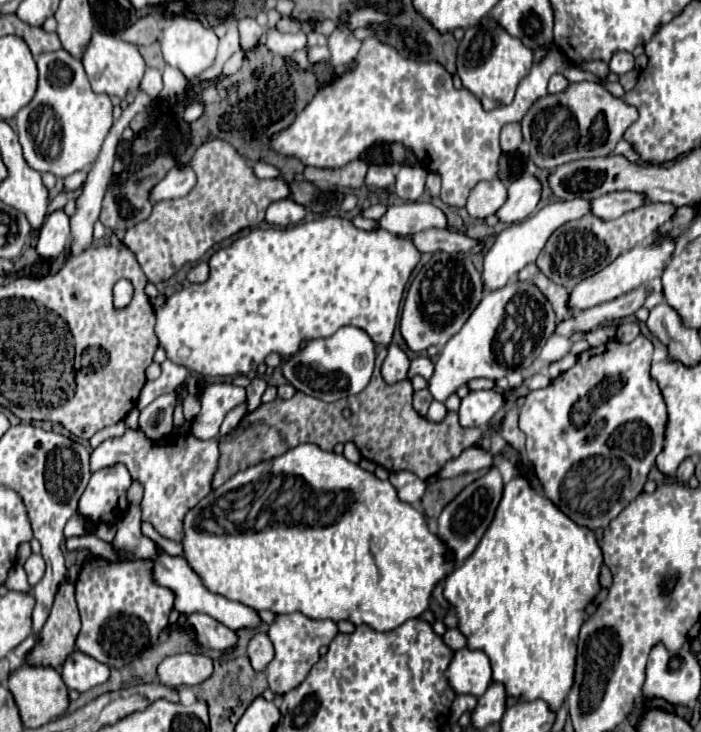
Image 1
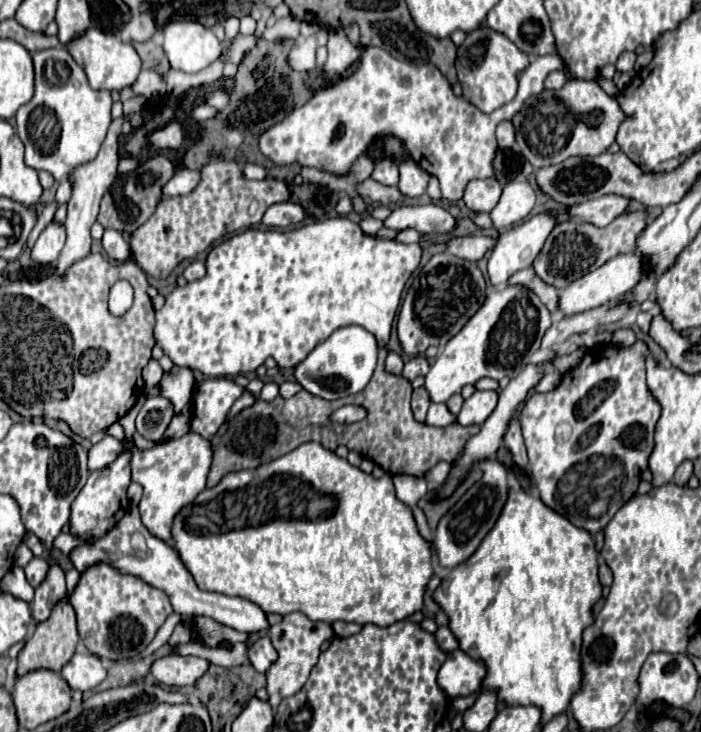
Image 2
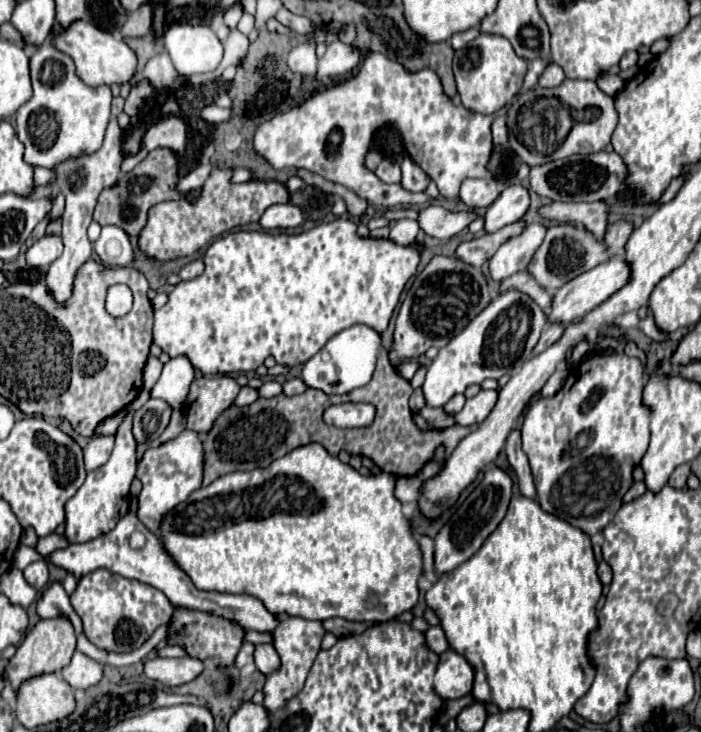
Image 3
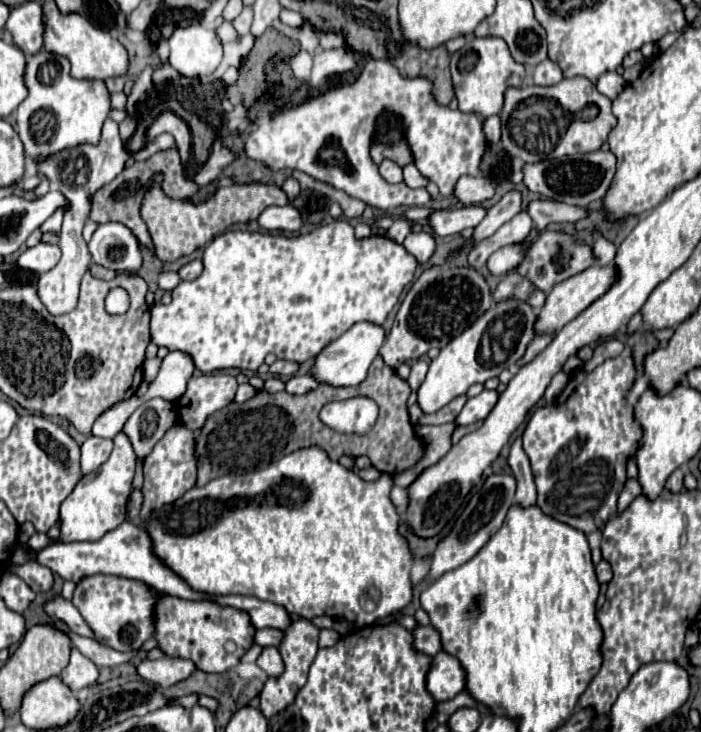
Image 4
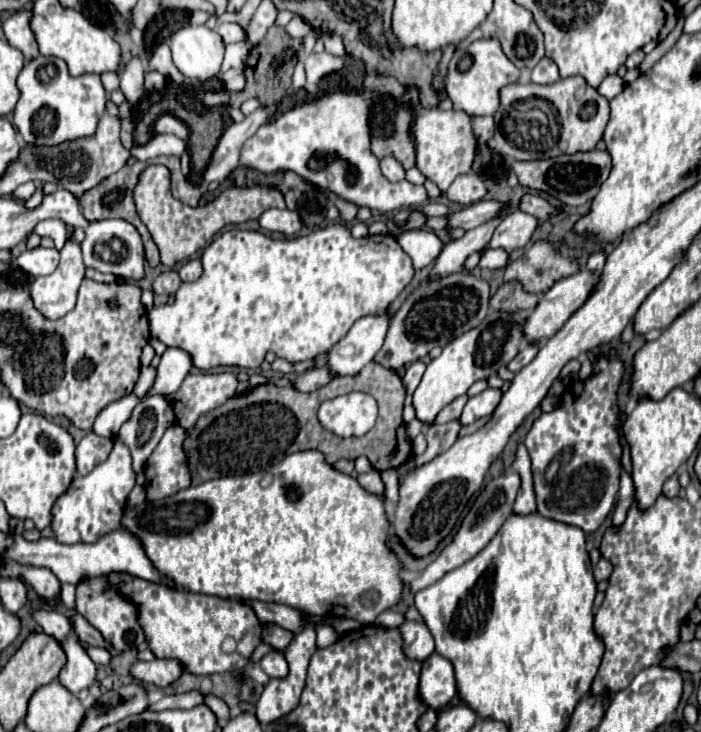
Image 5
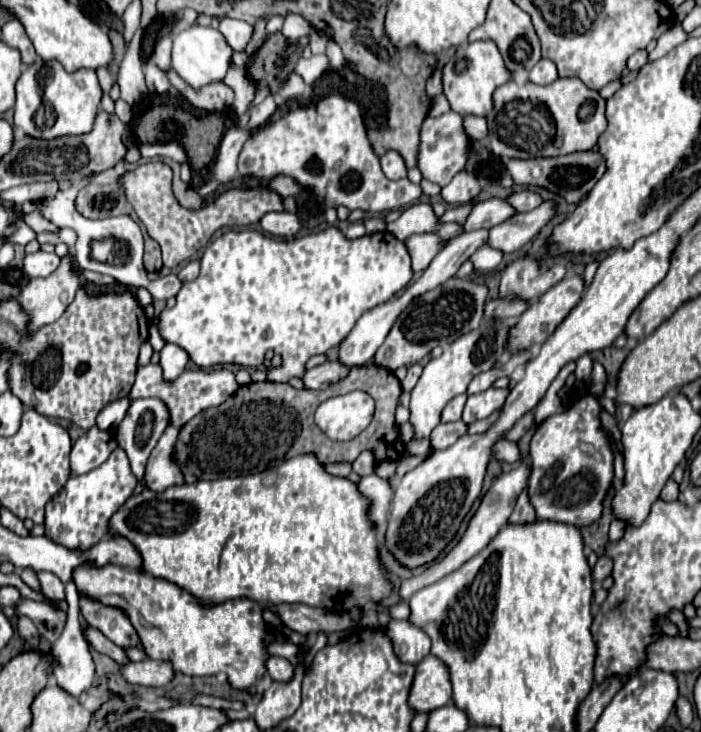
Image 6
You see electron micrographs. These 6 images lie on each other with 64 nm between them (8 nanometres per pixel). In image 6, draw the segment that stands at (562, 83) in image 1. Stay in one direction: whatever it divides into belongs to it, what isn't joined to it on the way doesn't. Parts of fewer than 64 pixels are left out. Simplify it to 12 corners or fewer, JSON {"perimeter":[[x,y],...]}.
{"perimeter":[[542,58],[532,70],[534,84],[552,84],[558,78],[556,64]]}

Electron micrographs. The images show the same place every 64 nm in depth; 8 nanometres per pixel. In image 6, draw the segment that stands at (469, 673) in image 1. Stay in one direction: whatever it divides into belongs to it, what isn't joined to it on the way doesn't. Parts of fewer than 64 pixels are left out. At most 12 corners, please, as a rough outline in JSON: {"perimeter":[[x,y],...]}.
{"perimeter":[[428,654],[410,690],[416,712],[452,700],[448,666]]}

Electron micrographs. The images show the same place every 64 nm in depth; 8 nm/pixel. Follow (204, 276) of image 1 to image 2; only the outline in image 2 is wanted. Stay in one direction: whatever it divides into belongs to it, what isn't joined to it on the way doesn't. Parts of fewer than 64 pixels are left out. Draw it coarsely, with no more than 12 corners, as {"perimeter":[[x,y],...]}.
{"perimeter":[[200,260],[184,270],[188,282],[200,280],[206,274],[206,264]]}

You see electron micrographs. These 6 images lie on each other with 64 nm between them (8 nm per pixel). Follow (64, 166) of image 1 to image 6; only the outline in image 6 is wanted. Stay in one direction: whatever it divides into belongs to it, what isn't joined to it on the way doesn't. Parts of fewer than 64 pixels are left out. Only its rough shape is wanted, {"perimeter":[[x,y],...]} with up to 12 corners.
{"perimeter":[[36,60],[16,82],[14,126],[88,134],[102,88],[92,70]]}

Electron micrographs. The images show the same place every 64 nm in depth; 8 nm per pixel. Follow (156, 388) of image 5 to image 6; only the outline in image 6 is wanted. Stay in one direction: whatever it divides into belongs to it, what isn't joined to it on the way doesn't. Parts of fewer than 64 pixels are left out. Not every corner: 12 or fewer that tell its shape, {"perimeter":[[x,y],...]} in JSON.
{"perimeter":[[176,344],[162,348],[164,380],[176,380],[190,362]]}

